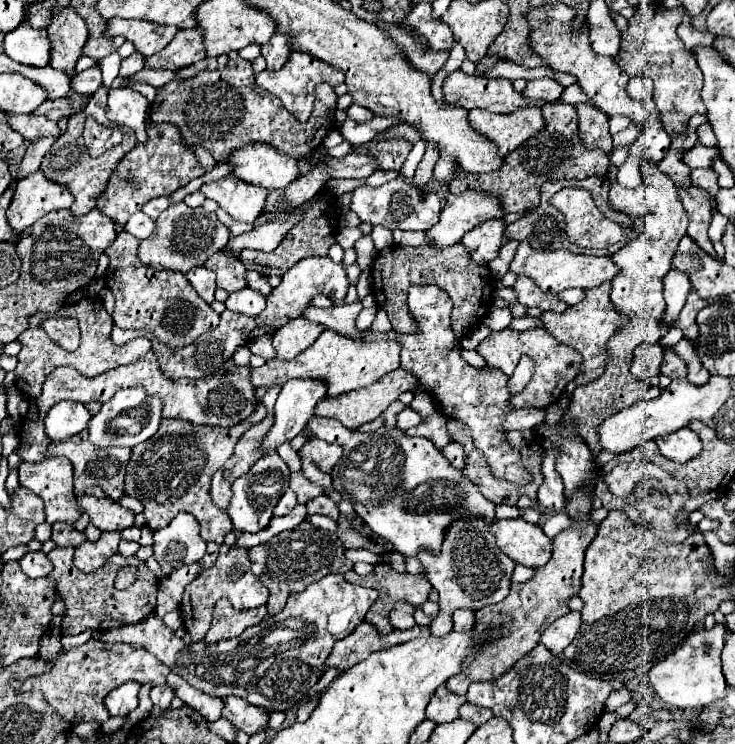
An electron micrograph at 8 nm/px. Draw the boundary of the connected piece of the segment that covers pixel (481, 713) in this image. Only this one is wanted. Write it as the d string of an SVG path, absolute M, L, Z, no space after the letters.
M465 702L461 708L459 708L459 714L463 720L469 720L469 722L475 722L477 726L485 724L493 712L491 710L485 710L485 708L479 708L479 706L473 706L471 702Z

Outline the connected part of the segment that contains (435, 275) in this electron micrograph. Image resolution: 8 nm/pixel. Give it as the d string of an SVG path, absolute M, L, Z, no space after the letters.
M393 244L389 246L389 250L377 252L371 266L371 278L373 278L371 292L377 304L383 306L383 310L387 312L393 324L393 330L403 332L403 334L417 330L417 324L413 322L405 306L405 294L407 294L409 284L435 284L451 296L453 300L451 326L457 336L469 334L483 322L491 306L491 296L493 296L493 284L491 284L493 278L491 278L489 268L473 262L473 258L469 258L463 244L453 244L445 250L437 250L435 246L407 248L407 246Z

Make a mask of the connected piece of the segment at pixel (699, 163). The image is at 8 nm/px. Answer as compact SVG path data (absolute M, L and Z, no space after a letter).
M695 144L695 148L683 154L683 160L689 168L709 168L715 156L719 156L719 148L705 148L703 144Z

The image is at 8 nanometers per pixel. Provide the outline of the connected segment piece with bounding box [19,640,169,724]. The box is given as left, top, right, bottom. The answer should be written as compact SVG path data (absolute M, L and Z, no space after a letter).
M89 640L79 648L61 648L57 664L51 668L51 672L27 678L19 692L41 690L45 694L45 700L71 724L81 720L103 722L109 718L103 700L113 688L129 680L143 684L143 678L151 684L163 684L167 674L169 668L157 662L157 658L153 658L153 654L149 654L145 648L133 644L103 644L99 640Z

